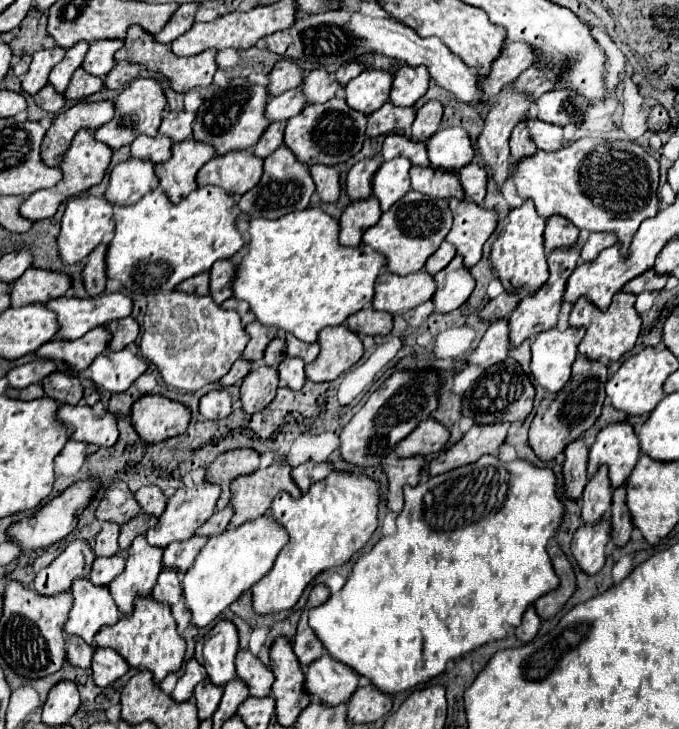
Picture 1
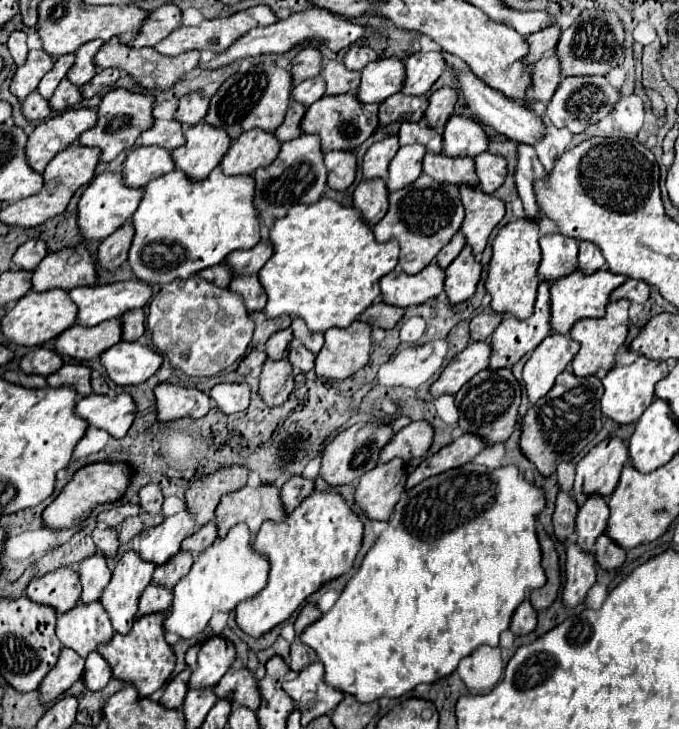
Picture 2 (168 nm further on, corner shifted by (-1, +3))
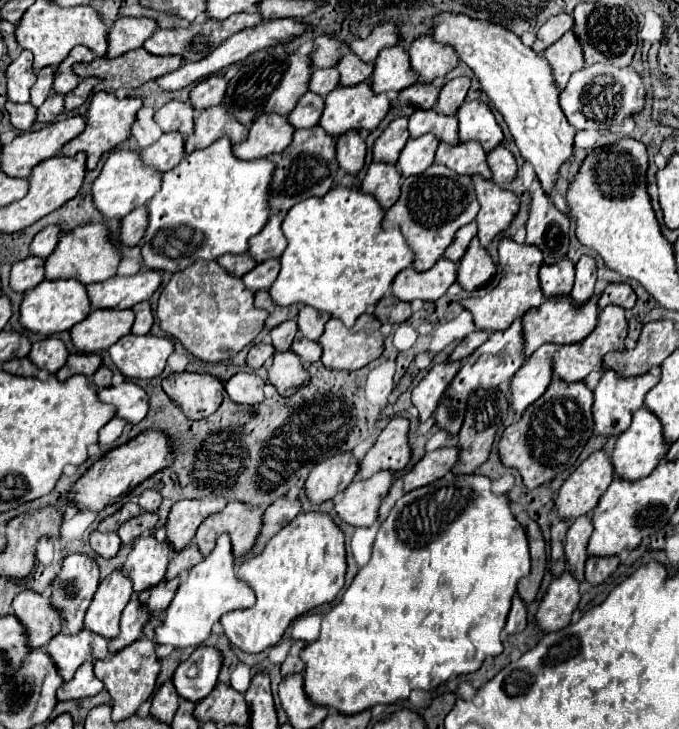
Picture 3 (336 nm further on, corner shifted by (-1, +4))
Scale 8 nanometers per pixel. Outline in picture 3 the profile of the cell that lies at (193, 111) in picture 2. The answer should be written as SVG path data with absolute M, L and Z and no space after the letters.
M216 74L216 76L210 76L202 82L198 82L192 92L190 92L190 102L196 110L204 110L204 108L210 108L210 106L216 106L222 102L224 98L224 92L226 92L226 78Z

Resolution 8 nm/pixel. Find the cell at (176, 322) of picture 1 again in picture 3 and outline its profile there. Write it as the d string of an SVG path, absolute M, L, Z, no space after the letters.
M198 260L198 264L176 272L160 294L156 316L164 332L206 362L220 362L238 354L260 334L266 322L266 310L254 306L254 294L216 260Z

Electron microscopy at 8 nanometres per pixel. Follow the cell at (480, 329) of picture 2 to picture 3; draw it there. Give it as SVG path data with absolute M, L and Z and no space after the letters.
M476 330L476 332L472 332L472 334L468 334L456 348L454 348L454 352L450 354L450 358L448 360L452 360L452 362L458 362L458 360L464 360L464 358L468 358L480 344L484 344L486 340L488 340L488 332L480 332L480 330Z

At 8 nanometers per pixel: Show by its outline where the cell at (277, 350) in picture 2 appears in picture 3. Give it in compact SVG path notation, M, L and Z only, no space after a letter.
M296 320L282 322L278 328L270 330L270 338L272 338L274 348L276 348L278 352L288 350L290 344L292 344L292 340L294 340L294 336L296 336L296 332L298 332L298 324L296 324Z

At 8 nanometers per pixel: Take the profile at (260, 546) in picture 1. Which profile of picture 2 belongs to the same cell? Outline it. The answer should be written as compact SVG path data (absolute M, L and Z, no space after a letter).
M242 523L234 525L224 539L194 557L190 573L174 587L174 603L164 621L166 631L174 631L184 639L198 635L216 611L232 611L240 601L260 593L268 581L268 567L270 561L266 561L262 553L254 553L250 529Z

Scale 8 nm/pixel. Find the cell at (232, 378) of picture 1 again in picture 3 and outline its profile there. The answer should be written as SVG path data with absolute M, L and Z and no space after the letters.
M260 342L260 344L254 344L248 352L248 358L246 358L246 364L254 370L258 370L260 366L264 366L272 356L274 356L276 348L270 344L270 342Z

